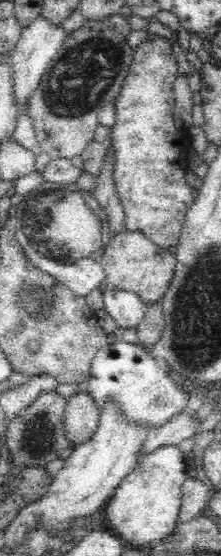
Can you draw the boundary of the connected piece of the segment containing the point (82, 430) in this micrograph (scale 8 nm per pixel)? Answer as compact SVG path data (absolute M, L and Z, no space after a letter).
M89 391L67 397L65 412L65 433L73 439L73 446L89 440L97 430L100 408Z

